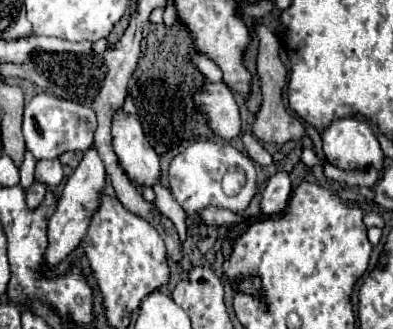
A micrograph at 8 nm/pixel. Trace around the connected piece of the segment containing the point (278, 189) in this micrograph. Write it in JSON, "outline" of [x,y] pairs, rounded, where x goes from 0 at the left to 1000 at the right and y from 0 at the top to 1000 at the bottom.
{"outline":[[[702,523],[677,571],[672,571],[672,590],[667,590],[667,644],[682,650],[682,657],[697,657],[697,650],[712,650],[728,626],[733,626],[733,608],[738,608],[738,584],[743,584],[743,559],[738,559],[738,535],[728,523]]]}

